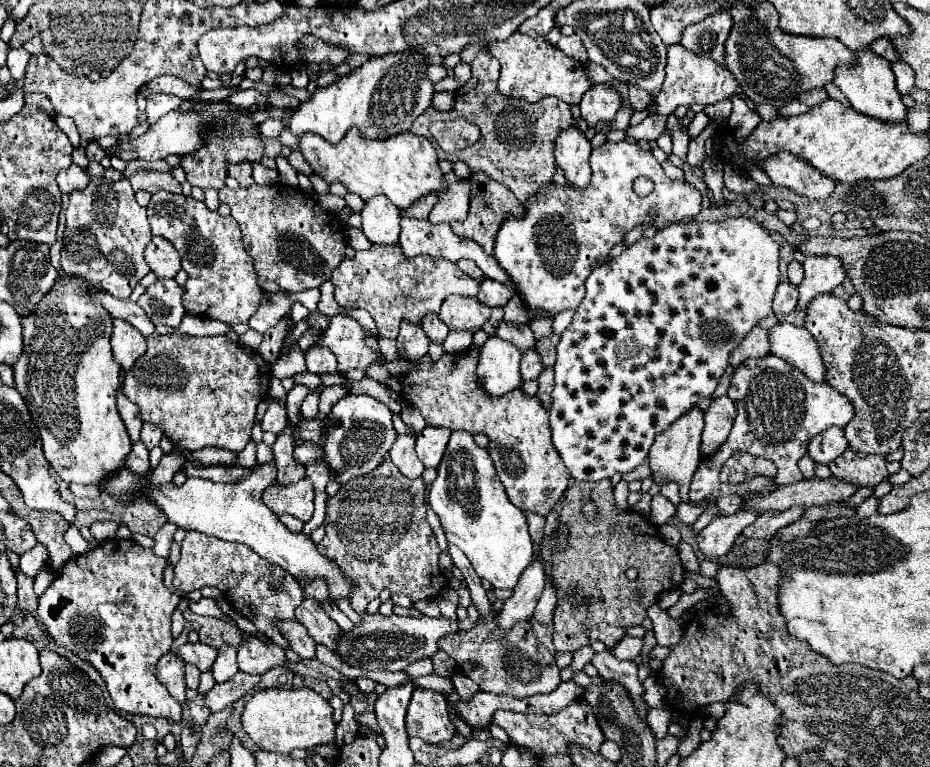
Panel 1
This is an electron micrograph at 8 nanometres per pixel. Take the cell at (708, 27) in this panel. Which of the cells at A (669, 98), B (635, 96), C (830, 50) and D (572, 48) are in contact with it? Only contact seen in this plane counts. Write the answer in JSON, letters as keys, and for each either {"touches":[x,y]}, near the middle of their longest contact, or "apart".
{"A":{"touches":[700,55]},"B":"apart","C":{"touches":[728,34]},"D":"apart"}

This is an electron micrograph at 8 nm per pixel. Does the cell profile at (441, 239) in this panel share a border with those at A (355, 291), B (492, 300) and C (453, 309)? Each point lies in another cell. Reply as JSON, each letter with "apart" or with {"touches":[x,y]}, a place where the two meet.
{"A":{"touches":[424,255]},"B":{"touches":[498,281]},"C":"apart"}

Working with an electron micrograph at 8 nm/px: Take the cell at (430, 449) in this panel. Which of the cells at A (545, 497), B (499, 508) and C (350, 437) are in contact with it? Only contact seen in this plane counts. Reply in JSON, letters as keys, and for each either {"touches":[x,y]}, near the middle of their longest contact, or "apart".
{"A":{"touches":[440,426]},"B":{"touches":[444,450]},"C":"apart"}

